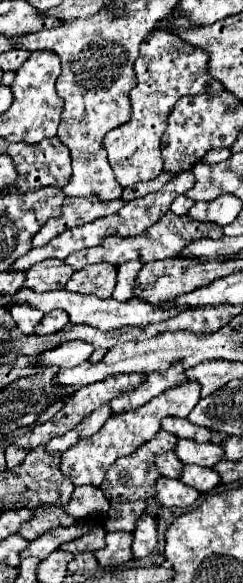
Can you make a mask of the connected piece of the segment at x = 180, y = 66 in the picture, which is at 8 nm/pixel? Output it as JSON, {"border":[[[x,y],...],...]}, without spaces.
{"border":[[[161,29],[149,33],[140,44],[134,70],[137,86],[131,90],[131,106],[133,106],[131,120],[111,130],[103,138],[103,150],[107,152],[107,160],[121,188],[127,188],[143,180],[153,180],[163,172],[163,160],[161,160],[161,150],[159,150],[161,136],[167,128],[167,116],[171,114],[175,102],[181,96],[221,94],[225,90],[225,86],[219,84],[209,74],[207,52]]]}

